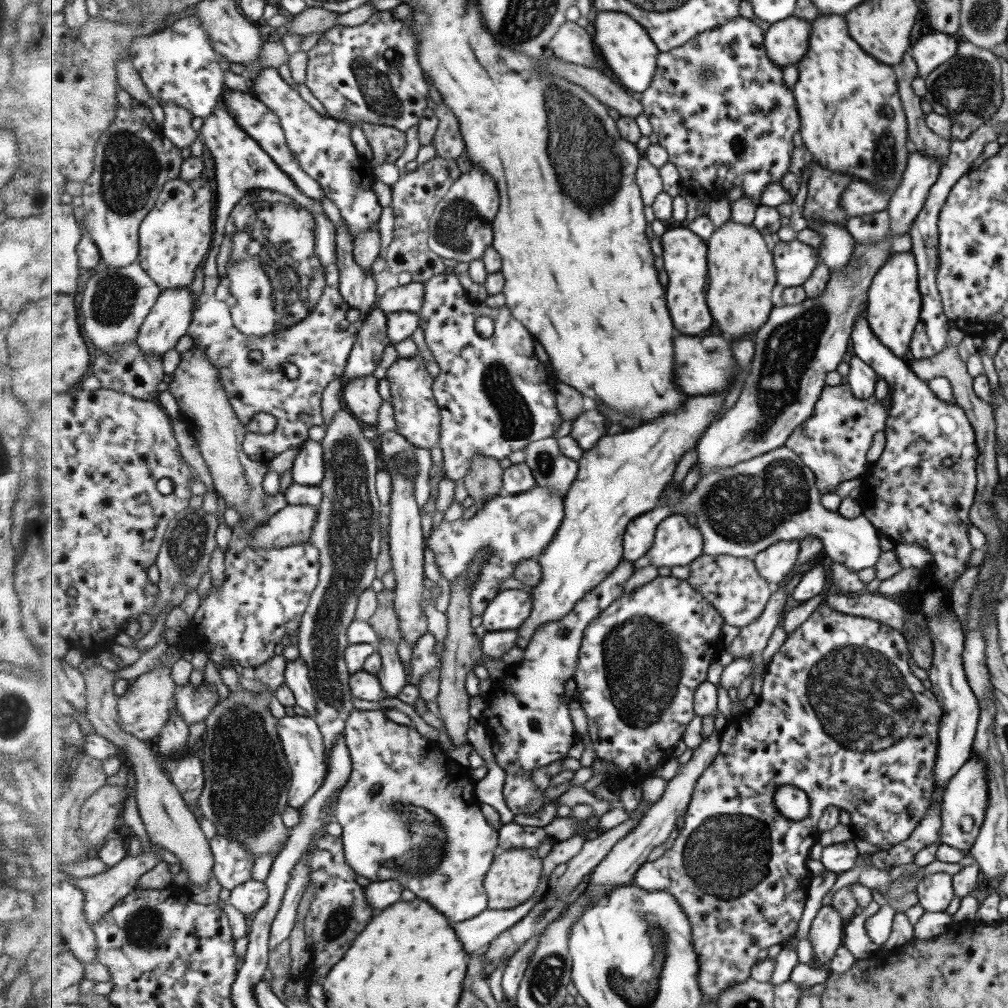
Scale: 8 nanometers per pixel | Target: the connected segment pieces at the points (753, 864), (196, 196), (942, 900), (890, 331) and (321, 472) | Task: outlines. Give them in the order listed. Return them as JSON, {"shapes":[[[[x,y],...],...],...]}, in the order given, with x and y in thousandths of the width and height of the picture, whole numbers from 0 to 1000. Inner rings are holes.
{"shapes":[[[[813,598],[802,614],[789,626],[783,629],[780,638],[766,653],[759,663],[757,680],[751,698],[744,704],[735,704],[721,714],[717,722],[717,739],[713,750],[695,769],[690,778],[686,796],[679,809],[679,819],[667,840],[656,851],[648,855],[642,854],[632,865],[630,877],[642,884],[662,884],[672,891],[674,898],[680,902],[680,908],[688,920],[688,936],[694,948],[694,979],[707,994],[713,987],[727,977],[746,968],[747,956],[753,952],[753,944],[772,937],[776,938],[783,934],[793,921],[793,913],[799,903],[799,893],[803,883],[803,841],[813,831],[811,816],[821,801],[830,800],[842,807],[846,831],[871,839],[873,843],[881,842],[898,833],[910,819],[918,803],[924,798],[924,786],[927,782],[925,760],[930,744],[930,723],[934,703],[930,693],[914,680],[914,675],[904,669],[900,655],[903,653],[900,636],[891,625],[871,618],[862,612],[846,611],[842,608],[823,602],[820,598]],[[778,778],[795,781],[803,789],[803,810],[795,814],[783,813],[771,802],[768,795],[770,784]]],[[[178,175],[164,182],[155,205],[140,221],[139,256],[137,258],[148,274],[162,287],[187,285],[191,282],[193,268],[200,264],[205,252],[207,252],[207,244],[211,240],[211,224],[214,224],[214,216],[211,214],[213,214],[213,200],[211,200],[211,187],[209,187],[207,179],[202,176],[184,179]]],[[[938,865],[917,869],[910,875],[908,886],[917,905],[938,905],[946,890],[944,869]]],[[[903,248],[882,253],[862,281],[857,315],[868,335],[890,355],[900,356],[901,341],[914,306],[908,259]]],[[[305,437],[298,442],[289,465],[291,478],[303,482],[314,482],[323,472],[321,441],[318,438]]]]}

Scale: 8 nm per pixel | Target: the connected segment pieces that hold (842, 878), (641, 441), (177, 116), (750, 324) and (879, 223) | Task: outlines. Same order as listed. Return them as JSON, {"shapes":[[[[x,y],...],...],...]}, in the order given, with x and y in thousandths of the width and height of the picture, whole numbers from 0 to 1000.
{"shapes":[[[[856,846],[854,849],[850,849],[850,861],[846,861],[846,865],[836,865],[830,868],[826,879],[814,893],[815,899],[822,898],[824,887],[827,887],[832,881],[848,875],[858,879],[858,881],[862,881],[862,883],[877,884],[878,880],[884,875],[885,863],[874,863],[864,859],[862,848],[861,846]]],[[[721,390],[682,393],[682,400],[676,402],[672,408],[664,408],[648,420],[608,433],[600,433],[590,444],[580,447],[578,454],[573,457],[573,475],[560,494],[560,519],[557,520],[557,526],[549,534],[549,538],[541,543],[540,549],[533,554],[538,562],[538,574],[527,586],[530,600],[525,613],[514,624],[513,642],[521,645],[538,621],[563,611],[580,590],[611,565],[618,556],[618,532],[624,518],[654,502],[654,494],[659,492],[663,480],[668,476],[674,456],[683,447],[690,446],[694,438],[693,431],[700,429],[709,420],[720,392]]],[[[164,100],[162,109],[164,118],[161,122],[163,135],[179,148],[189,145],[191,139],[198,137],[198,131],[191,129],[189,121],[193,114],[187,107],[178,105],[172,100]]],[[[724,218],[719,224],[711,226],[702,240],[702,263],[703,263],[703,306],[711,317],[711,323],[715,329],[723,331],[725,335],[735,335],[742,331],[748,331],[762,319],[768,307],[767,286],[772,281],[770,258],[768,252],[759,242],[759,232],[745,221],[734,222]]],[[[876,207],[856,214],[845,214],[836,223],[846,235],[847,240],[859,242],[859,240],[870,240],[877,236],[883,225],[881,218],[881,210]]]]}

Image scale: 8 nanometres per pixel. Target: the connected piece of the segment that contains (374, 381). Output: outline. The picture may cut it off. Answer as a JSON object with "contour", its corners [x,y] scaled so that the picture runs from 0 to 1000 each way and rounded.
{"contour":[[[368,372],[351,375],[339,385],[340,400],[350,413],[364,422],[374,422],[376,405],[380,403],[380,395],[374,383],[376,383],[375,376]]]}

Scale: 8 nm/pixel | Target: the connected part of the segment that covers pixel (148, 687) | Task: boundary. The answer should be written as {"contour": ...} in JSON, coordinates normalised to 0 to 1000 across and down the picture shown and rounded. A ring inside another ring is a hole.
{"contour":[[[160,661],[136,672],[134,677],[127,681],[125,687],[117,691],[117,707],[122,724],[143,735],[155,734],[159,730],[160,723],[163,723],[171,706],[174,703],[177,704],[174,683],[176,683],[176,680],[172,677],[170,663],[168,662]]]}

